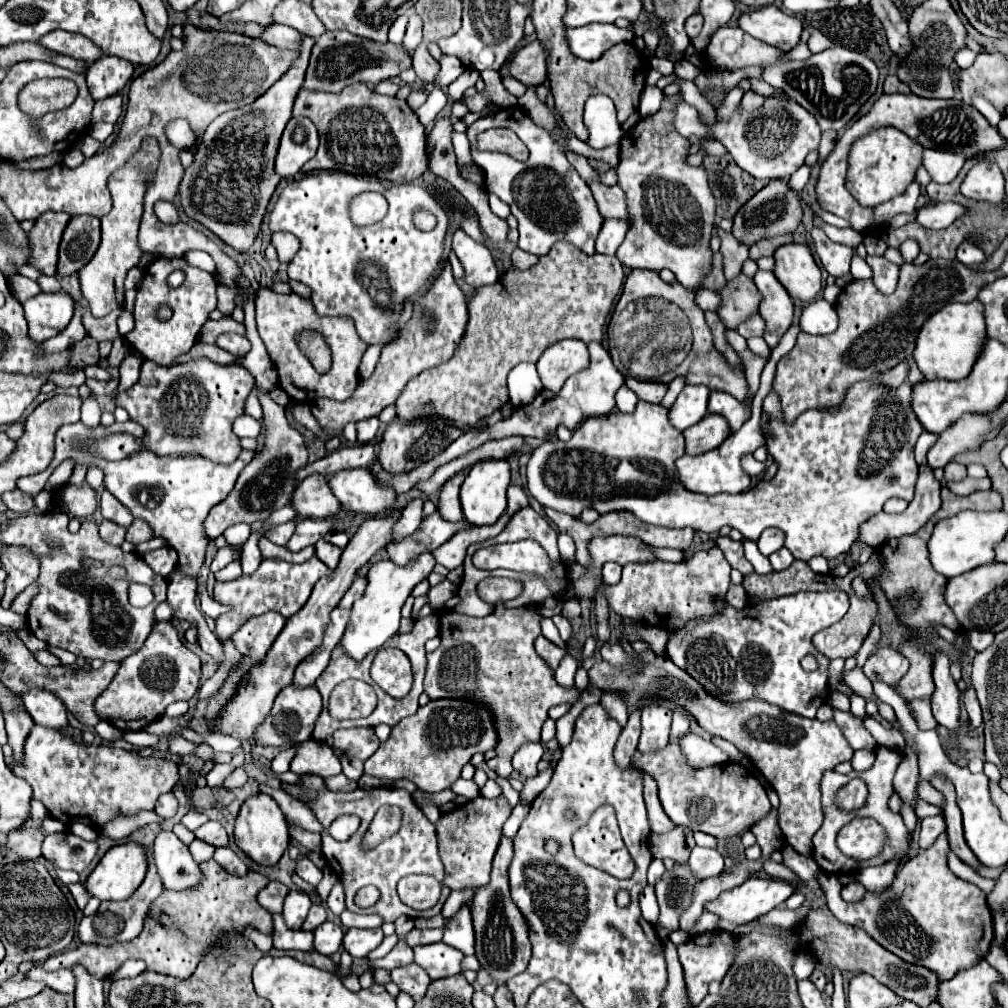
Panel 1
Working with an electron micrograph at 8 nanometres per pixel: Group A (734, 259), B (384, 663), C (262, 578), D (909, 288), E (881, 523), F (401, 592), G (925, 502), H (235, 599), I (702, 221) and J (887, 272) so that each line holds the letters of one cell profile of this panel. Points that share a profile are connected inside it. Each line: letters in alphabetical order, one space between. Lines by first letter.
A
B
C H
D
E G
F
I
J

